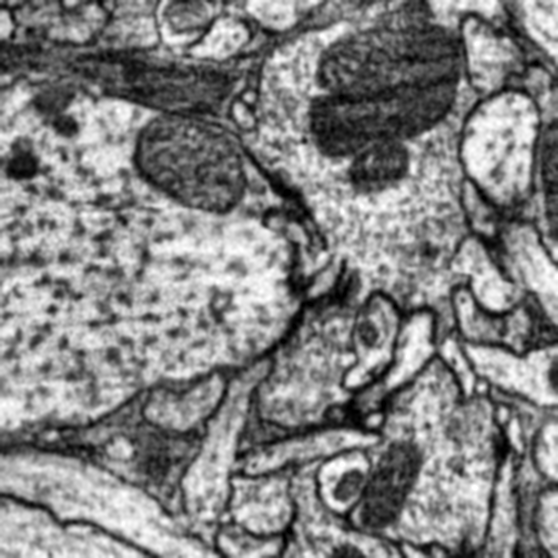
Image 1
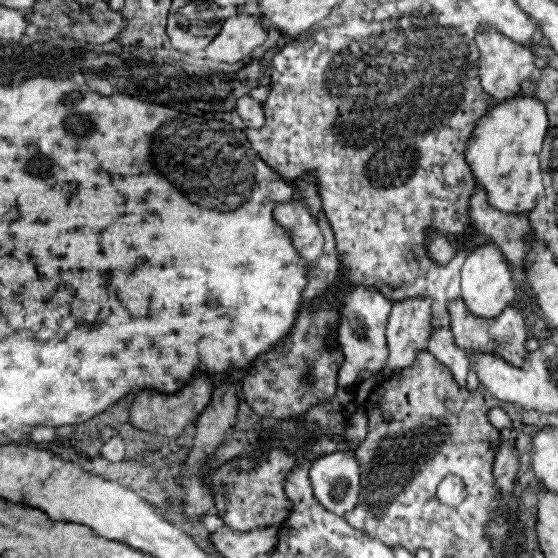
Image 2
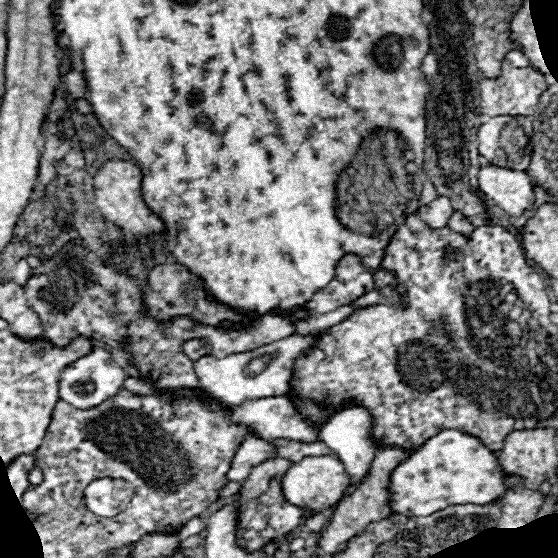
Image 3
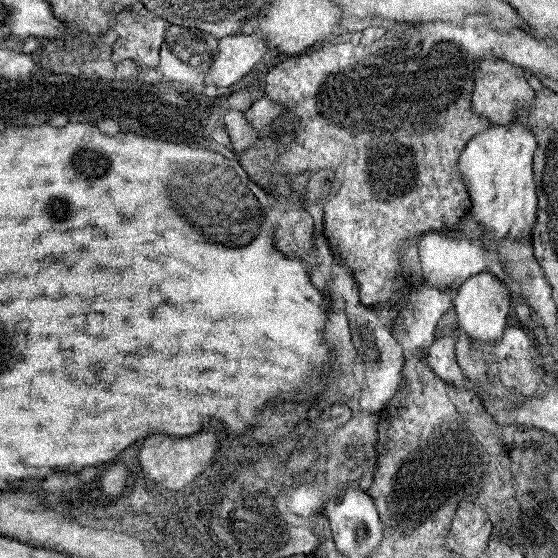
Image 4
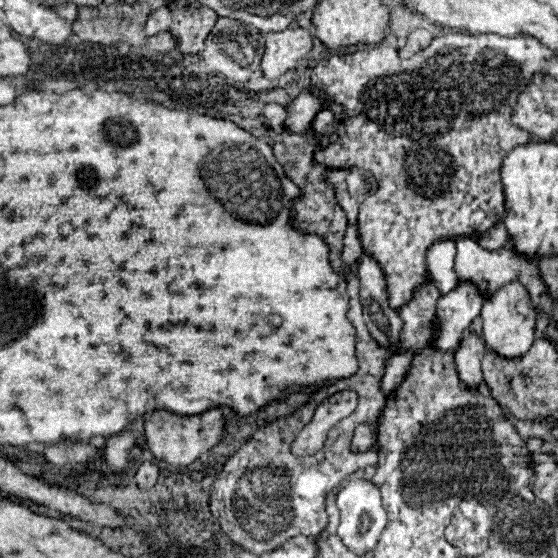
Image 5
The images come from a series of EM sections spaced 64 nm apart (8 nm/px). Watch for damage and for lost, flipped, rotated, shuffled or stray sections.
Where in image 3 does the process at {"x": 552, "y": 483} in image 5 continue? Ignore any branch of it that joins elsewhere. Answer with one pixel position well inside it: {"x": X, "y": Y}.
{"x": 150, "y": 547}

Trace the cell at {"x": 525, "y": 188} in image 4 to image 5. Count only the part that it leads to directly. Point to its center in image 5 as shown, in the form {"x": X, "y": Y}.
{"x": 537, "y": 177}

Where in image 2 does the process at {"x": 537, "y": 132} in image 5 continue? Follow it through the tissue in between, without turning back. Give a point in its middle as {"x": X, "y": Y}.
{"x": 503, "y": 66}

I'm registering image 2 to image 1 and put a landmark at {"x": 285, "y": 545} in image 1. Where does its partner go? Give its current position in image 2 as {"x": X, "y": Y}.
{"x": 275, "y": 544}

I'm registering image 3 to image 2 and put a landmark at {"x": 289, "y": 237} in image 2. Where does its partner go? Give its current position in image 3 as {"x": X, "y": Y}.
{"x": 322, "y": 279}

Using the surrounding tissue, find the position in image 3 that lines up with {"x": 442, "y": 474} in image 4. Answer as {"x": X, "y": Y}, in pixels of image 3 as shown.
{"x": 152, "y": 459}

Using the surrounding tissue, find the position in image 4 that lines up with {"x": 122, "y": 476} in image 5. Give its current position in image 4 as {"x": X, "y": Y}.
{"x": 118, "y": 506}

